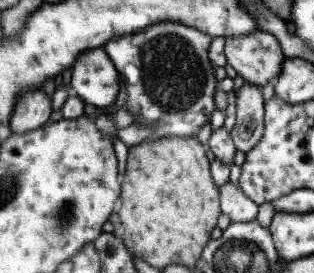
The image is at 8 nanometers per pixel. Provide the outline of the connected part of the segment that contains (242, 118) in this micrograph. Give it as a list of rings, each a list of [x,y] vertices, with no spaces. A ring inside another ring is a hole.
[[[244,82],[236,90],[235,123],[230,134],[236,150],[247,152],[255,146],[263,132],[264,100],[261,88]]]

